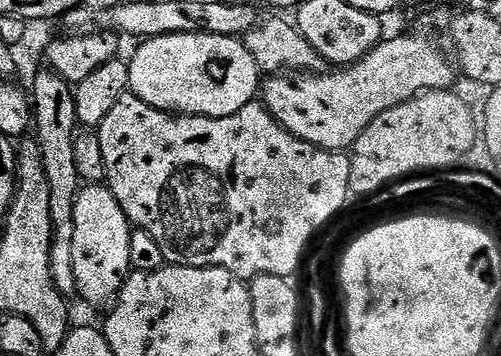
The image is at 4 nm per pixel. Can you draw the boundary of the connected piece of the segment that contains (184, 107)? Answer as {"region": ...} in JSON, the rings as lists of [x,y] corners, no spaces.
{"region":[[[171,33],[141,40],[137,45],[140,46],[136,54],[128,61],[128,88],[135,97],[155,109],[189,117],[225,117],[242,111],[242,107],[257,100],[261,92],[260,68],[254,63],[254,55],[246,51],[243,40],[213,33]]]}

